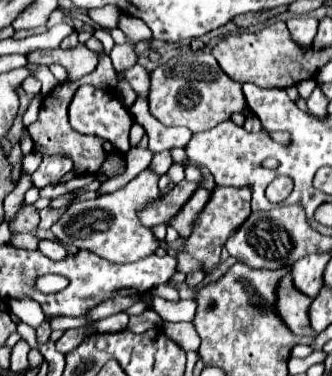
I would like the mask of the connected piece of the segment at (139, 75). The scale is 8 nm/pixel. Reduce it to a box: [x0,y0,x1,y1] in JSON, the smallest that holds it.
[117,64,149,96]

